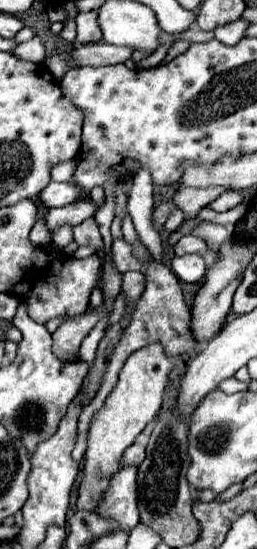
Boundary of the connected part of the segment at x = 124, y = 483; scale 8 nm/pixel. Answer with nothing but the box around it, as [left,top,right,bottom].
[97,466,139,530]

